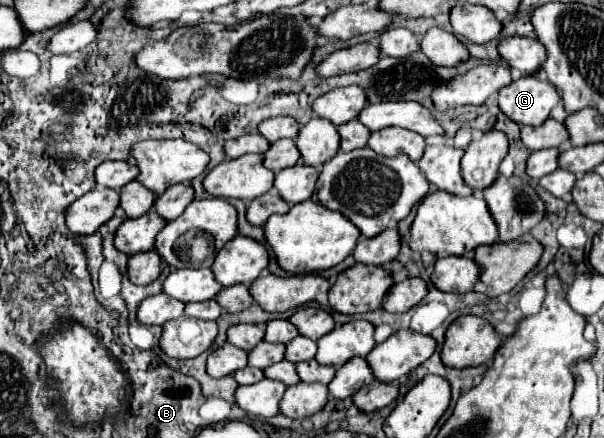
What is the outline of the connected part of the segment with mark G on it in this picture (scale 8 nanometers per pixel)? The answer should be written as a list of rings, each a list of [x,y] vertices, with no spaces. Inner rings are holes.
[[[521,76],[499,90],[499,108],[517,124],[539,126],[549,118],[551,108],[559,102],[559,92],[535,76]]]

